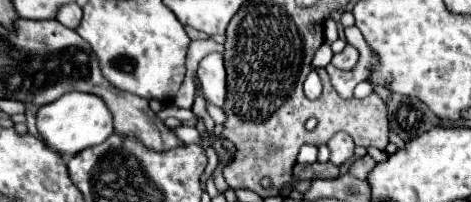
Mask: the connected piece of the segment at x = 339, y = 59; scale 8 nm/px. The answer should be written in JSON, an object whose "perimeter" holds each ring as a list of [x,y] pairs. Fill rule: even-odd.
{"perimeter":[[[347,43],[341,53],[333,55],[333,61],[331,61],[331,63],[333,63],[337,69],[349,71],[349,69],[353,69],[353,67],[357,65],[357,61],[359,61],[359,51],[357,51],[353,45]]]}

